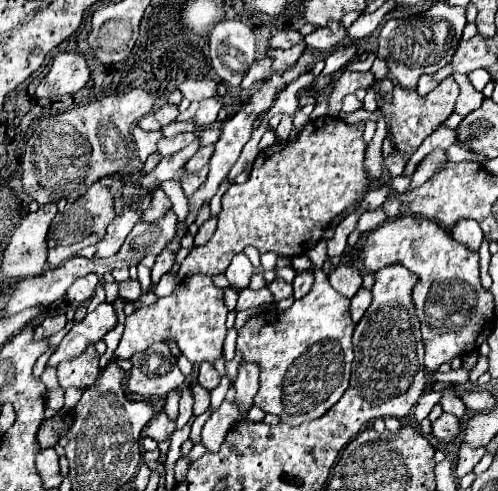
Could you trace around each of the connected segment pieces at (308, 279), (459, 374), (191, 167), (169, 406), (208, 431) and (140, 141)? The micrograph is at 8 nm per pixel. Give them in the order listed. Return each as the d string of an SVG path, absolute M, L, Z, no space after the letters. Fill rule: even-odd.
M306 270L306 272L298 272L298 276L294 278L292 286L294 286L294 298L302 298L310 292L314 284L314 272L312 270Z
M458 368L458 370L450 370L446 374L442 372L432 372L434 380L440 380L440 382L450 382L450 384L464 384L468 382L468 376L470 376L470 370L466 368Z
M202 146L190 160L188 160L188 164L184 166L188 172L196 172L196 170L200 170L210 158L212 158L212 154L214 154L214 146Z
M179 388L174 389L167 394L164 409L171 420L176 420L178 416L180 396L181 390Z
M224 400L218 410L212 412L210 420L202 428L202 444L210 450L216 452L220 450L220 444L224 442L228 430L234 426L234 422L240 418L240 406L236 402Z
M134 128L134 142L136 142L136 148L138 148L138 154L140 154L140 160L144 162L152 152L156 152L156 142L162 138L162 132L156 130L156 132L146 132L142 128Z

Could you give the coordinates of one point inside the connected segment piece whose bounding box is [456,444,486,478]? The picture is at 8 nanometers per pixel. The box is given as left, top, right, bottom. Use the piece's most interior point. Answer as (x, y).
(469, 457)

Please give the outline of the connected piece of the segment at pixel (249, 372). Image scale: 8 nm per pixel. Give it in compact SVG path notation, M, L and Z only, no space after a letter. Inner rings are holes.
M242 360L238 364L238 376L234 380L234 388L236 388L236 402L240 402L240 406L252 406L252 400L258 390L258 378L260 368L254 362Z

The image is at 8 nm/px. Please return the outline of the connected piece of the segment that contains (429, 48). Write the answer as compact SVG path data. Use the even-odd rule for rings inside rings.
M436 2L424 14L404 20L388 20L378 38L378 52L376 56L388 64L390 78L404 86L416 88L416 82L422 74L434 74L442 66L446 66L454 56L454 40L460 44L462 30L466 26L466 12L462 6L450 6L448 2Z

